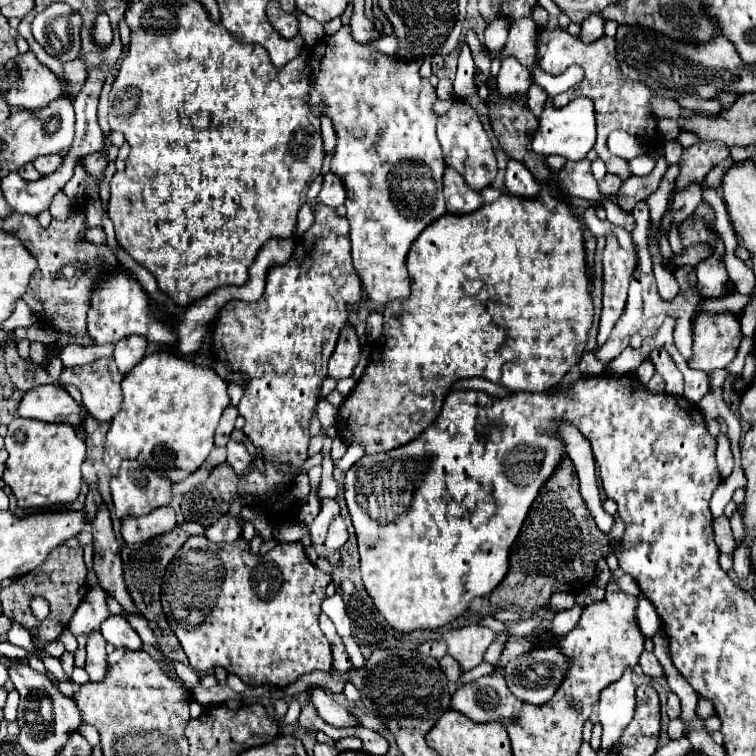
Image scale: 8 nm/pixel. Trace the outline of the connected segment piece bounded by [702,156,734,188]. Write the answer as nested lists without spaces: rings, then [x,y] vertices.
[[[728,156],[726,160],[722,160],[718,166],[714,166],[714,168],[708,172],[708,176],[706,176],[704,182],[702,182],[702,188],[706,188],[706,186],[720,188],[720,184],[722,184],[722,176],[724,176],[732,166],[734,166],[734,160]]]

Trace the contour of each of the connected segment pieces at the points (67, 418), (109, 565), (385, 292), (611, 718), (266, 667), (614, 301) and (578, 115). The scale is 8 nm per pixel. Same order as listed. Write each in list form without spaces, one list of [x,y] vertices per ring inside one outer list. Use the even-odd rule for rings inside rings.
[[[58,384],[36,386],[26,392],[18,406],[18,414],[42,422],[68,422],[76,428],[82,428],[86,422],[86,408]]]
[[[104,504],[100,506],[98,514],[92,520],[92,534],[94,534],[94,572],[98,576],[100,586],[110,596],[114,596],[128,614],[140,614],[124,584],[120,546],[112,530],[110,512]]]
[[[342,26],[334,36],[324,36],[312,54],[312,60],[318,60],[318,64],[310,64],[310,106],[314,114],[328,114],[336,130],[338,142],[330,170],[338,174],[344,180],[346,190],[350,190],[346,218],[350,222],[354,268],[368,300],[374,304],[386,306],[392,300],[406,300],[410,298],[410,278],[406,270],[410,246],[426,226],[446,214],[442,194],[442,168],[446,164],[436,140],[436,114],[432,112],[436,90],[418,74],[420,60],[408,64],[392,62],[386,54],[380,54],[368,44],[354,42],[350,26]],[[420,204],[428,206],[424,214],[418,212]]]
[[[628,669],[624,672],[622,680],[616,680],[616,682],[606,686],[600,694],[600,724],[604,726],[604,732],[602,732],[602,750],[610,750],[614,746],[614,742],[622,736],[622,732],[626,730],[626,726],[630,724],[632,720],[632,714],[634,714],[636,706],[636,696],[634,696],[634,684],[632,682],[632,670]]]
[[[190,536],[166,568],[162,606],[194,670],[208,672],[222,666],[246,684],[288,686],[306,672],[330,670],[332,666],[330,644],[318,628],[320,604],[330,582],[332,578],[306,558],[300,542],[284,542],[266,554],[252,554],[242,536],[232,544],[214,544],[204,536]]]
[[[614,234],[606,236],[602,262],[604,262],[604,308],[598,328],[598,344],[604,344],[608,340],[610,330],[622,316],[622,310],[626,308],[630,276],[634,274],[636,268],[634,254],[622,250]]]
[[[574,98],[570,104],[562,108],[552,108],[546,104],[542,116],[540,116],[540,126],[532,138],[532,150],[542,156],[550,154],[560,154],[566,160],[582,160],[586,154],[592,150],[594,140],[596,140],[596,120],[594,120],[594,104],[590,98]]]

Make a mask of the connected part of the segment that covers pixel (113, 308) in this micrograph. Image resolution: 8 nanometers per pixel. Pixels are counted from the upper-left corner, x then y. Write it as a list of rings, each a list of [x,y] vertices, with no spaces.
[[[124,272],[112,274],[108,280],[100,282],[96,292],[92,294],[92,308],[88,310],[88,334],[96,340],[96,344],[116,344],[120,338],[126,338],[130,334],[142,334],[148,338],[148,342],[176,346],[176,334],[164,324],[162,318],[148,310],[144,288]]]

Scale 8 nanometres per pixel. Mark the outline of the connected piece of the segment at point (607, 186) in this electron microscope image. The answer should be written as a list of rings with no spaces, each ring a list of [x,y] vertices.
[[[606,174],[606,178],[604,178],[604,180],[600,180],[600,182],[598,182],[598,186],[600,186],[600,192],[602,192],[602,194],[610,196],[610,194],[616,194],[616,192],[620,190],[622,180],[618,180],[618,176]]]

